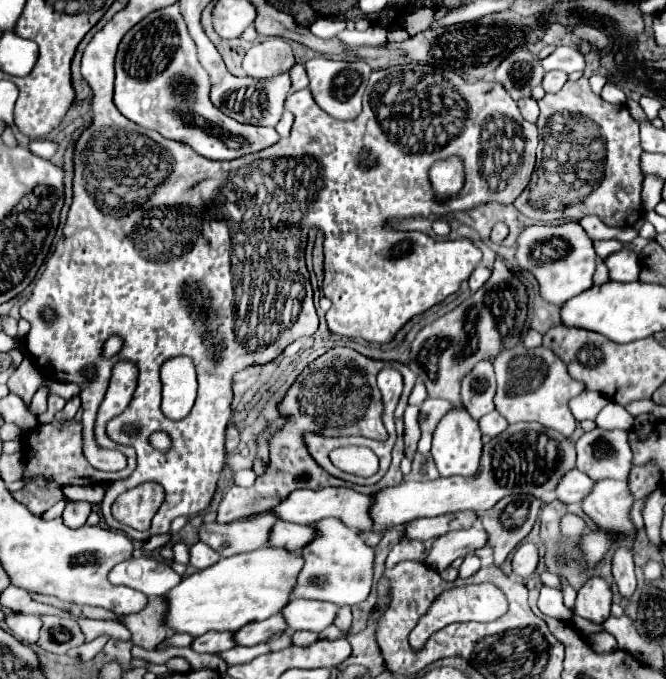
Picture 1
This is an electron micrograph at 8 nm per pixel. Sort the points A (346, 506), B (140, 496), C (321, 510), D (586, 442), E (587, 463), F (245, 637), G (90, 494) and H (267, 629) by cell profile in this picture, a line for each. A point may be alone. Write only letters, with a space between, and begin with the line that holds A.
A C
B
D E
F H
G

